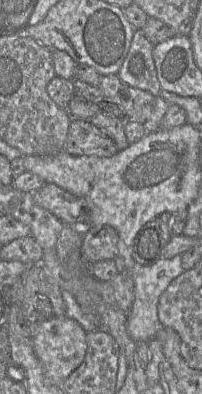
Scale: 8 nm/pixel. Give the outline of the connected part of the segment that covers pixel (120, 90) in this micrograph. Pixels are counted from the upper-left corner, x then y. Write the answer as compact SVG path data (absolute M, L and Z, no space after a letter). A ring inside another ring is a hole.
M118 75L101 76L100 84L104 101L116 104L123 112L125 120L141 123L148 133L161 127L161 121L169 107L163 95L153 95L148 91L124 84Z

